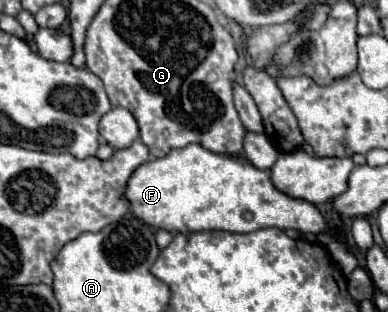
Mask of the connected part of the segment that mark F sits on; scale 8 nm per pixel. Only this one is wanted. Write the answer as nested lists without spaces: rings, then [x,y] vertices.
[[[201,145],[171,149],[161,159],[141,163],[127,181],[125,199],[137,219],[173,235],[193,231],[251,233],[265,227],[277,227],[313,235],[331,233],[337,241],[347,243],[345,233],[339,227],[331,229],[313,203],[291,199],[277,191],[269,179],[269,171],[259,171],[237,157],[211,153]]]

